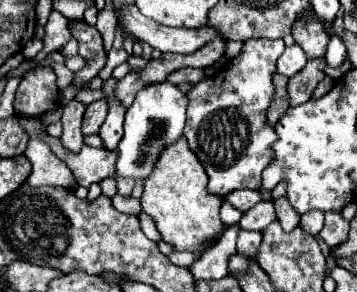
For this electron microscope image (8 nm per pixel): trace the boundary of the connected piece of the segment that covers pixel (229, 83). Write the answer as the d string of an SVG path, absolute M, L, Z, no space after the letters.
M282 39L245 41L243 51L231 59L221 75L191 85L187 93L189 107L183 135L209 175L209 191L219 197L235 189L259 189L263 167L271 163L275 129L267 125L267 109L275 95L275 61L284 49Z

